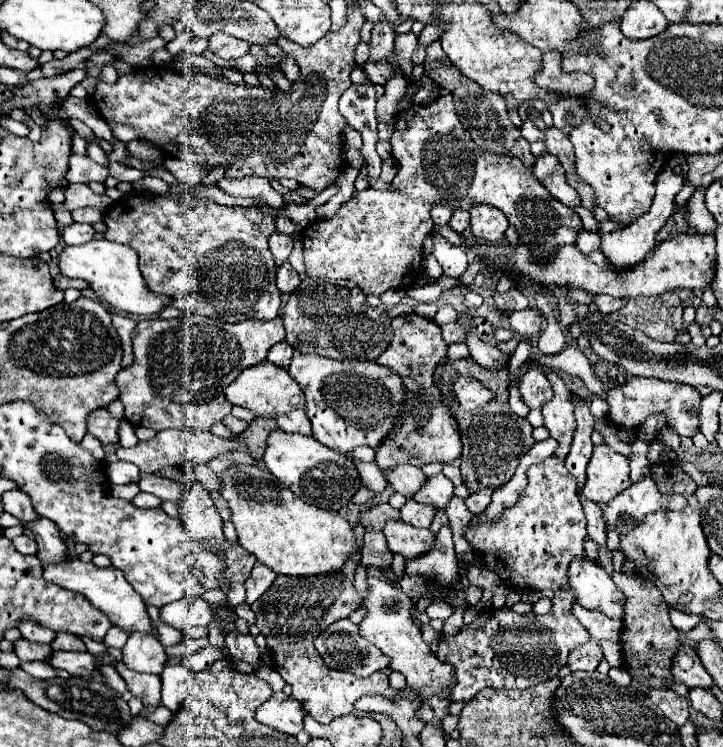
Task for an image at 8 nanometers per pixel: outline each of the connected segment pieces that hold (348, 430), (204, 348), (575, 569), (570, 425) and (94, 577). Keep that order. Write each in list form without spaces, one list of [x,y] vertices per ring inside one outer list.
[[[295,353],[287,371],[305,395],[305,413],[313,425],[313,437],[341,453],[351,453],[361,445],[377,449],[393,429],[403,405],[401,377],[375,361],[337,361],[323,359],[317,353]]]
[[[183,315],[177,319],[143,319],[137,321],[133,331],[133,365],[119,371],[115,383],[119,387],[119,399],[125,407],[125,419],[135,427],[163,429],[209,429],[213,423],[223,421],[231,413],[231,403],[225,399],[225,387],[239,377],[247,367],[259,365],[267,359],[267,351],[285,339],[285,327],[281,317],[273,321],[243,321],[225,323],[209,317]]]
[[[575,559],[569,567],[569,585],[583,609],[605,613],[613,619],[623,619],[625,595],[611,581],[601,565],[585,559]]]
[[[553,371],[547,373],[547,379],[553,387],[553,399],[543,405],[541,413],[545,419],[545,427],[549,429],[549,437],[557,439],[559,447],[553,453],[557,459],[565,459],[571,447],[573,431],[575,431],[575,419],[573,419],[573,405],[569,401],[569,389],[565,387],[563,379],[557,377]]]
[[[75,557],[75,559],[69,559],[65,563],[59,563],[59,565],[47,565],[45,571],[43,571],[43,577],[51,583],[57,583],[65,589],[71,589],[75,593],[85,595],[99,611],[103,611],[111,619],[113,625],[121,627],[127,633],[139,631],[139,633],[151,635],[153,629],[155,629],[155,623],[151,621],[151,617],[147,613],[147,605],[137,595],[137,591],[125,581],[123,571],[117,571],[115,567],[99,569],[93,563],[83,563]]]

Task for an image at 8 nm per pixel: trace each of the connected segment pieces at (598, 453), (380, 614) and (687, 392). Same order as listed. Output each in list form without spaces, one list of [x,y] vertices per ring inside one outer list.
[[[605,443],[593,449],[587,467],[587,483],[583,487],[583,497],[593,503],[609,503],[625,487],[631,487],[629,461],[621,453],[613,451]]]
[[[369,577],[369,597],[363,601],[367,607],[367,617],[359,625],[359,633],[373,645],[381,649],[383,655],[391,657],[391,671],[397,671],[405,677],[407,687],[415,689],[423,695],[423,707],[417,711],[417,719],[423,723],[429,723],[433,727],[443,727],[443,717],[449,715],[451,701],[445,697],[445,691],[449,691],[455,683],[453,667],[449,663],[439,661],[435,655],[431,655],[429,645],[421,637],[421,629],[413,623],[409,609],[413,607],[413,601],[401,593],[397,587],[389,585],[383,579]]]
[[[631,377],[625,385],[615,385],[607,389],[605,401],[609,403],[609,419],[613,417],[629,417],[627,429],[633,433],[645,423],[649,415],[663,413],[667,417],[667,425],[673,427],[681,437],[693,437],[699,431],[699,407],[701,407],[701,395],[695,387],[683,385],[683,383],[669,383],[661,379],[645,379],[645,377]]]

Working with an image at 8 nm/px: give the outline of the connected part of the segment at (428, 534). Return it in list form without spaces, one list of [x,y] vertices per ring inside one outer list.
[[[389,521],[383,529],[387,537],[387,545],[393,553],[403,555],[407,561],[417,559],[417,555],[425,555],[429,547],[433,547],[435,533],[429,529],[415,529],[403,521]]]

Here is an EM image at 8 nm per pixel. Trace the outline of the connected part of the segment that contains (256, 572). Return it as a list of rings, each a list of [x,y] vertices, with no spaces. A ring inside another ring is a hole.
[[[255,563],[255,567],[253,567],[253,571],[251,571],[251,575],[249,575],[249,579],[245,581],[245,589],[247,589],[247,597],[245,597],[245,603],[255,603],[269,587],[271,587],[271,583],[275,581],[275,573],[269,569],[269,567],[265,567],[265,565],[261,565],[261,563]]]

